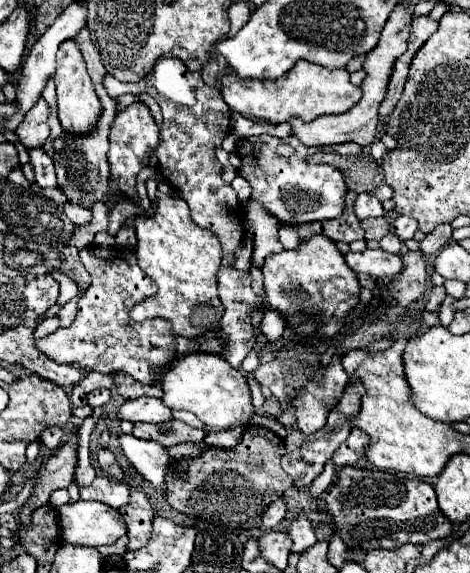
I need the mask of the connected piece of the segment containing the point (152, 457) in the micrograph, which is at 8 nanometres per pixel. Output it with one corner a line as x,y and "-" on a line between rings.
120,435
120,447
142,477
154,487
164,489
164,473
170,463
168,447
148,439
136,439
134,435

